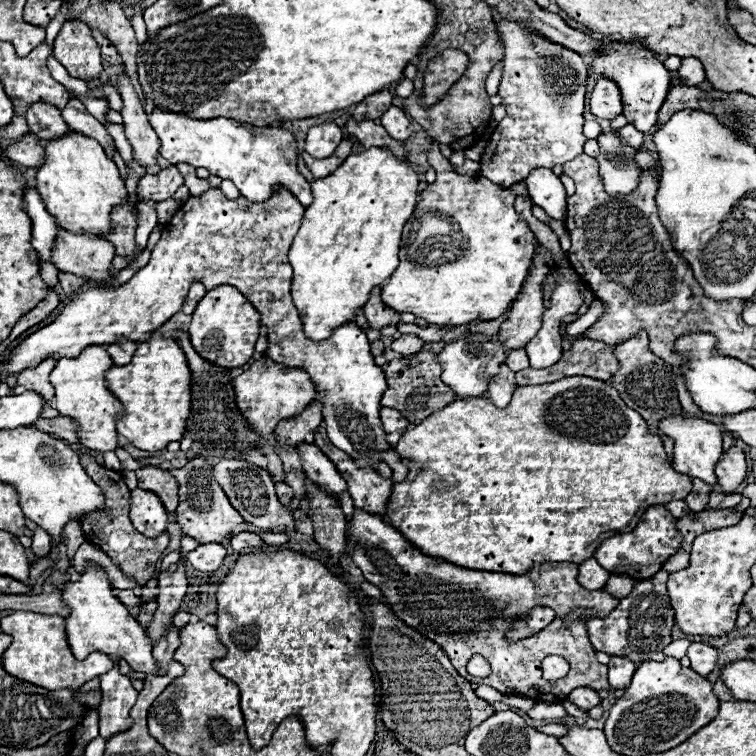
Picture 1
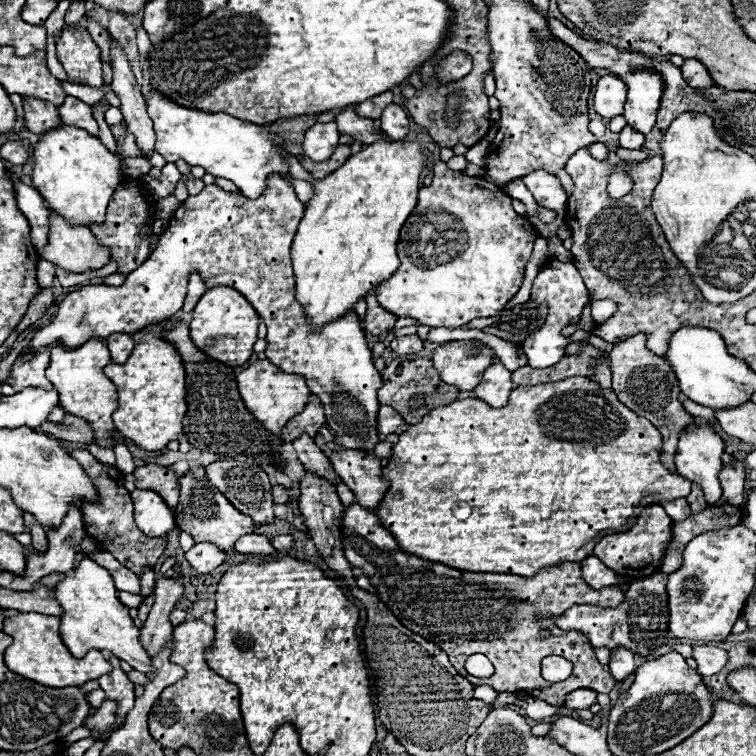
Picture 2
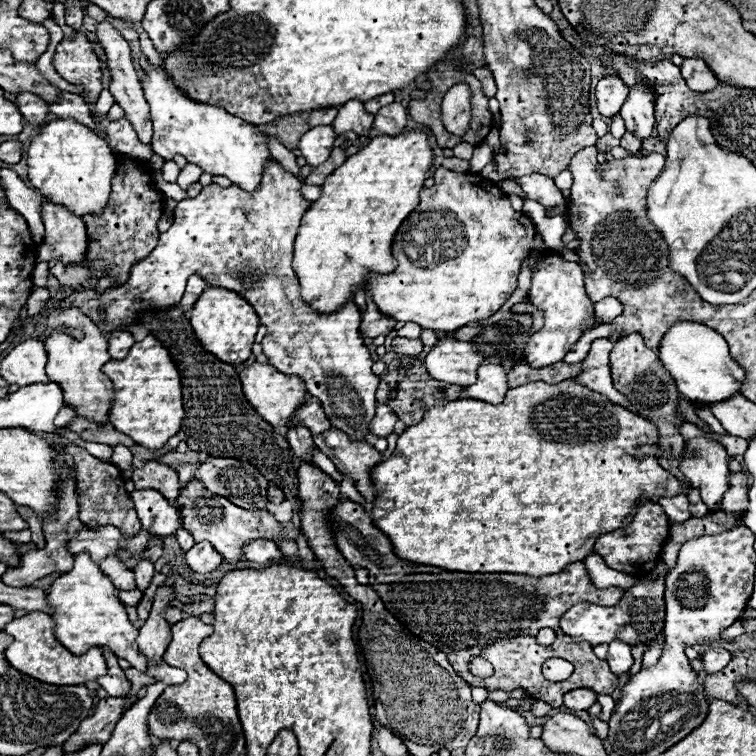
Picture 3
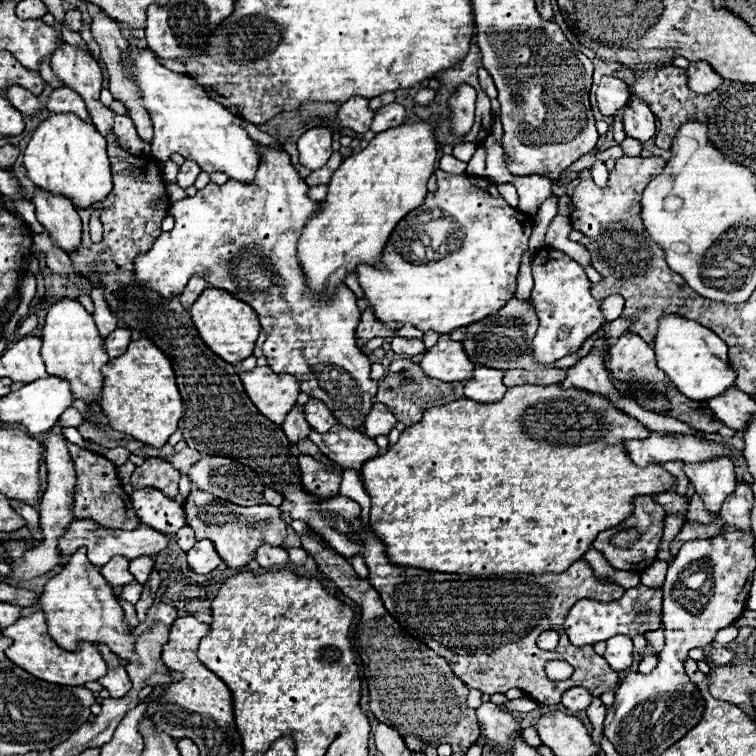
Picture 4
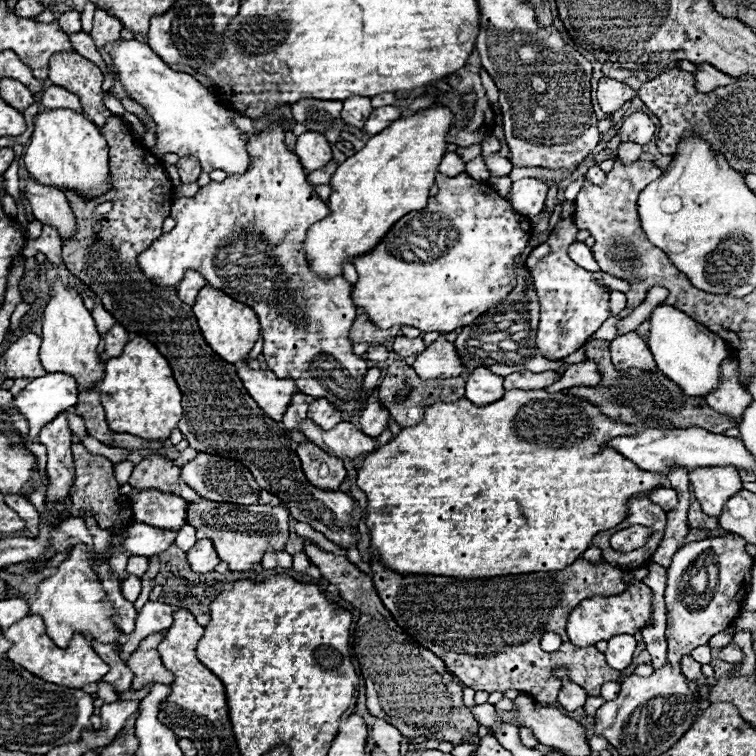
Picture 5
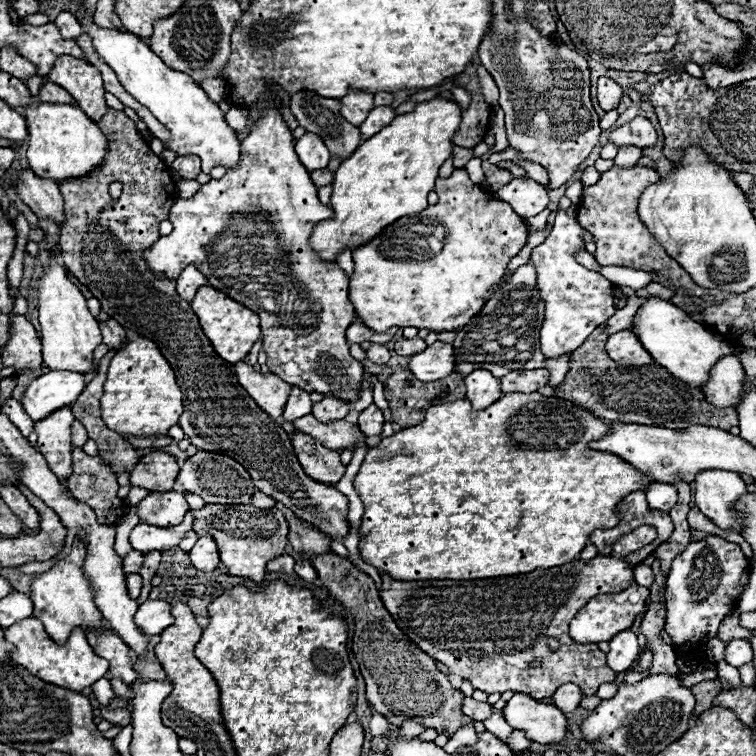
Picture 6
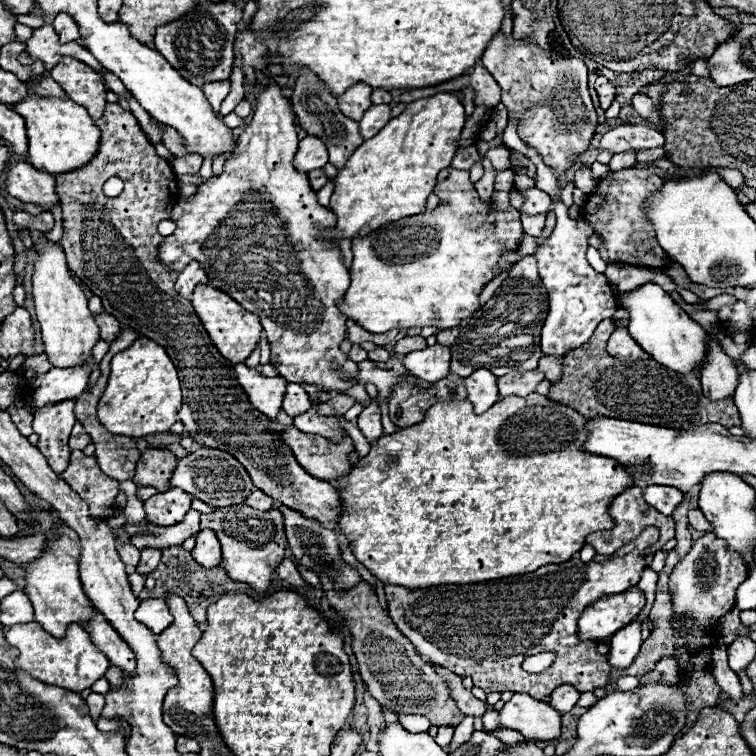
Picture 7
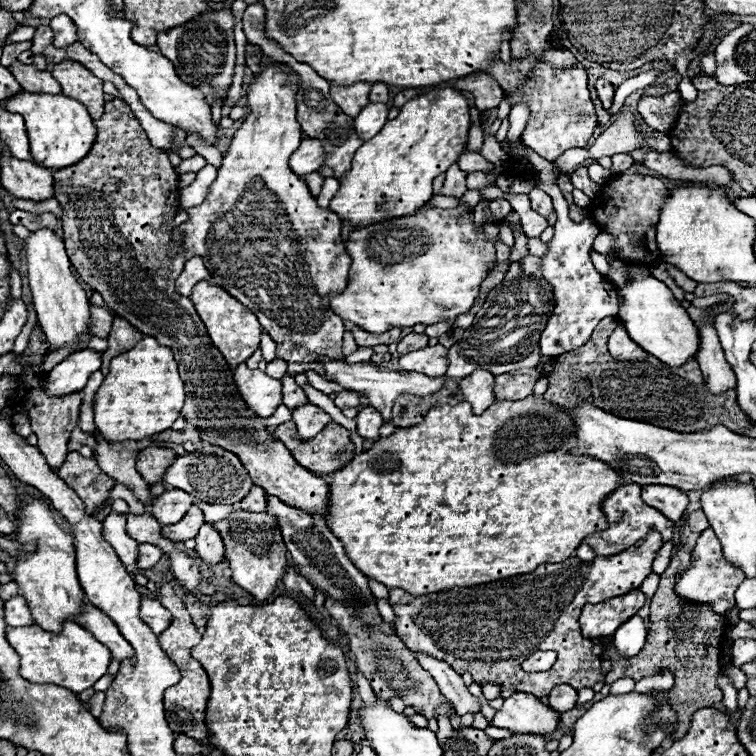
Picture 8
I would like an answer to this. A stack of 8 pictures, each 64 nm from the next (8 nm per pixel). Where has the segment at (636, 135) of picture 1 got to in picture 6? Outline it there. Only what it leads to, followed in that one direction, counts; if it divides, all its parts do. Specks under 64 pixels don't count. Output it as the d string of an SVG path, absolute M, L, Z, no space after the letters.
M624 146L618 150L618 156L614 158L614 166L620 166L620 168L626 168L626 166L632 166L638 162L638 158L642 156L642 150L636 148L636 146Z

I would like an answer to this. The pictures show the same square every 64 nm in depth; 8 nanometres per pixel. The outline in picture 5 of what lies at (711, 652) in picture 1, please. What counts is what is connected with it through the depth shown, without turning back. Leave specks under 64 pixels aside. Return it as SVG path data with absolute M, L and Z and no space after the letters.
M728 644L726 648L718 650L716 656L718 656L720 660L724 660L724 662L730 662L730 664L736 664L736 662L742 662L742 660L744 660L744 652L742 652L736 644Z

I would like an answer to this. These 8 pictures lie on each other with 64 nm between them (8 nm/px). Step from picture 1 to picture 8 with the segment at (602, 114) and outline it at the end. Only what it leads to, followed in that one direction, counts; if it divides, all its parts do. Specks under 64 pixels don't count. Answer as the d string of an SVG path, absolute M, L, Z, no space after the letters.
M603 78L596 80L596 90L599 99L602 101L602 106L608 110L612 104L612 96L614 96L614 86Z

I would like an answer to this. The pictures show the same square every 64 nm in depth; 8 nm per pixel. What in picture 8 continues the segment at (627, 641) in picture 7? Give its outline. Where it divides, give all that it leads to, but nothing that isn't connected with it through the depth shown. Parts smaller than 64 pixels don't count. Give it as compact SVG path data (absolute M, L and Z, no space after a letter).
M632 616L614 634L614 646L620 658L636 656L646 642L646 624L640 616Z

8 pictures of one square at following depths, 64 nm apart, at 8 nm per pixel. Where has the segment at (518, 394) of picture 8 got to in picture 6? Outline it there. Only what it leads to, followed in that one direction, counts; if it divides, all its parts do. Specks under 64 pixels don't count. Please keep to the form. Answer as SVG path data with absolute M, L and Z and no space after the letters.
M514 370L506 376L502 376L502 392L534 392L550 382L548 370Z

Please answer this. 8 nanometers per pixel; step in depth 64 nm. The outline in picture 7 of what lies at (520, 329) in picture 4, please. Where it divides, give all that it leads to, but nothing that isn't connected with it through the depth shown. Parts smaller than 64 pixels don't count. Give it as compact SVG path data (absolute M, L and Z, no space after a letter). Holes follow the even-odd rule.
M524 256L514 264L510 276L494 292L494 296L470 318L466 326L462 326L460 336L452 344L450 372L466 378L480 368L490 370L494 376L516 372L516 368L538 368L538 360L544 356L540 350L540 328L544 326L546 314L548 298L538 278L536 260L534 256ZM516 328L518 334L514 336Z

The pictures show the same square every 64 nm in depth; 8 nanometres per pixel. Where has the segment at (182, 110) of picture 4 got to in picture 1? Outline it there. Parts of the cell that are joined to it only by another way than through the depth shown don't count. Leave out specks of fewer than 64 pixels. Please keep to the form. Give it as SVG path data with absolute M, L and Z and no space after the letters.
M160 108L150 112L148 120L162 142L160 154L172 164L184 162L194 168L206 168L222 180L232 180L240 194L250 202L264 202L282 186L292 192L304 208L312 204L312 188L298 172L298 144L290 130L270 126L256 128L250 124L242 126L230 118L194 120Z

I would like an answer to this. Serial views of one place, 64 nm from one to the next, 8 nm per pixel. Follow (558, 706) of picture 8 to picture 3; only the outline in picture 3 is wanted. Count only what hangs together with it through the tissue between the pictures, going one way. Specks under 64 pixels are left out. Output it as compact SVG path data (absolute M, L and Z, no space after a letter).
M576 688L564 696L564 706L570 710L588 710L596 702L596 692L588 688Z

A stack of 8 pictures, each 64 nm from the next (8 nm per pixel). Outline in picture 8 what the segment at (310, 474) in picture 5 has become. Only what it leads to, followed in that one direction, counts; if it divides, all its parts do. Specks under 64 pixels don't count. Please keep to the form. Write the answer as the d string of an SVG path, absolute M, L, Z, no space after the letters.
M292 422L280 424L274 434L276 440L282 440L286 448L292 452L292 456L296 456L300 464L304 464L304 468L320 476L332 474L352 460L352 456L344 456L346 452L354 452L354 446L350 446L350 432L336 422L328 424L328 428L324 428L324 432L316 436L316 446L312 446L314 440L300 440L296 426Z

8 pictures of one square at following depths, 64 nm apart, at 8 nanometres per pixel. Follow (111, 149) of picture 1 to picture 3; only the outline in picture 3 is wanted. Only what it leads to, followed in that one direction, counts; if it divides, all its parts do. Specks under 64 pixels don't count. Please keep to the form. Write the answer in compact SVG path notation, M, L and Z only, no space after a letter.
M62 92L60 102L50 104L50 110L52 110L52 114L56 114L58 118L78 120L80 124L84 124L84 126L88 126L92 132L96 132L96 122L94 122L94 118L92 118L90 106L86 104L86 100L84 100L82 96L76 96L76 94L70 94L70 92Z

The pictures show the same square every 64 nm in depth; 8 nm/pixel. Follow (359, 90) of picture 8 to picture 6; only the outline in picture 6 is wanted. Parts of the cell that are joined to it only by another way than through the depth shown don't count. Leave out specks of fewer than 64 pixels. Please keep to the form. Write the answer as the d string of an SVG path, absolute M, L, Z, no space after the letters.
M352 92L352 94L344 96L340 102L342 102L340 114L354 126L360 126L360 122L366 120L368 112L374 108L372 94L368 94L368 92Z

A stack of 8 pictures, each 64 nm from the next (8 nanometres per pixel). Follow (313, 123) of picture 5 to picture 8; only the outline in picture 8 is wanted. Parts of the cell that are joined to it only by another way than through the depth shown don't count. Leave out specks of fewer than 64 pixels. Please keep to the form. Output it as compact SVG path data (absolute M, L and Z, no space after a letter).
M284 56L280 62L288 64L294 72L298 72L300 76L300 86L296 92L296 106L298 106L298 122L302 132L306 132L306 136L316 138L322 142L324 150L326 150L326 160L324 166L330 166L334 170L334 178L342 178L346 170L350 170L350 160L354 156L354 152L360 148L362 140L356 136L354 130L354 120L350 116L346 116L332 100L330 96L330 84L318 76L308 64L304 62L296 62L292 56Z

